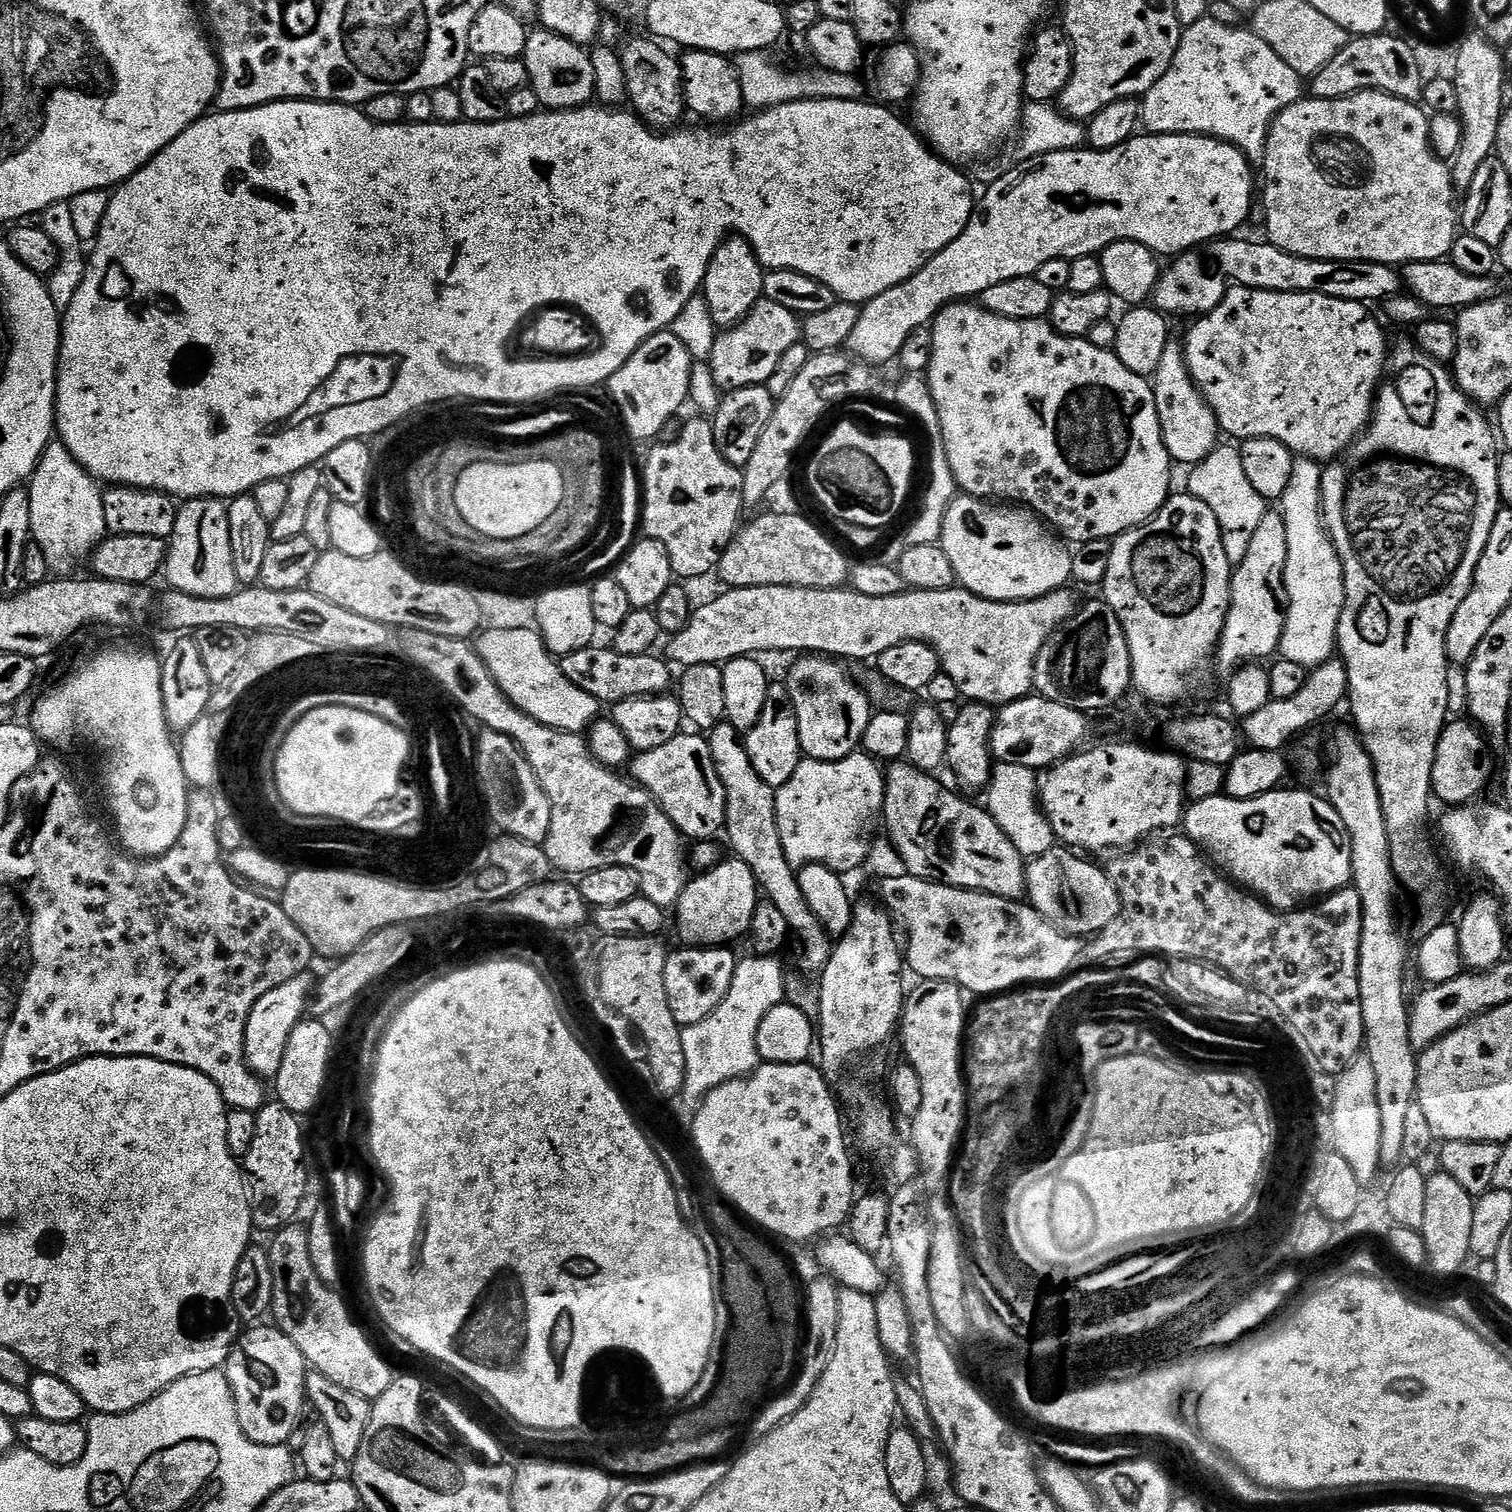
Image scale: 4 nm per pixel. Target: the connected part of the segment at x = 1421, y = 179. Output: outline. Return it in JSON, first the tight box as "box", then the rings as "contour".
{"box":[1262,92,1458,266],"contour":[[[1356,92],[1352,96],[1346,98],[1338,98],[1337,100],[1317,100],[1315,98],[1301,98],[1296,104],[1286,106],[1284,110],[1273,118],[1272,125],[1269,127],[1268,140],[1265,142],[1265,156],[1262,163],[1264,176],[1268,181],[1264,184],[1264,220],[1268,223],[1267,239],[1276,248],[1286,250],[1295,256],[1302,258],[1310,258],[1311,260],[1369,260],[1370,262],[1382,262],[1393,266],[1403,266],[1405,264],[1413,264],[1414,262],[1422,262],[1423,260],[1442,260],[1451,253],[1454,242],[1458,235],[1458,189],[1452,183],[1452,169],[1445,161],[1441,160],[1432,150],[1432,143],[1428,140],[1428,122],[1429,117],[1424,116],[1425,109],[1419,103],[1403,100],[1397,96],[1391,96],[1385,92]]]}

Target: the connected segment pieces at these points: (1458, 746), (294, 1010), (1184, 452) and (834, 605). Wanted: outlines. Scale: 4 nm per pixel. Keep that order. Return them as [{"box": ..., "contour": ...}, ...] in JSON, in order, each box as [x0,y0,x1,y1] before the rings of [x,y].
[{"box":[1432,718,1492,806],"contour":[[[1464,718],[1445,723],[1432,767],[1432,791],[1435,799],[1445,800],[1445,805],[1448,806],[1464,806],[1475,801],[1472,799],[1483,790],[1492,774],[1492,758],[1488,752],[1490,753],[1490,746],[1475,724]]]},{"box":[244,974,314,1078],"contour":[[[301,974],[290,978],[290,982],[282,982],[282,986],[270,990],[270,994],[262,994],[262,998],[258,998],[250,1010],[244,1035],[244,1060],[256,1077],[274,1078],[281,1069],[288,1035],[306,1016],[310,993],[314,988],[314,980],[310,977],[311,975]]]},{"box":[1152,339,1222,466],"contour":[[[1169,339],[1166,351],[1162,354],[1162,362],[1158,362],[1152,393],[1158,406],[1162,438],[1173,461],[1177,465],[1188,464],[1187,466],[1202,463],[1216,449],[1222,433],[1219,424],[1216,423],[1214,410],[1192,380],[1184,357],[1184,346],[1179,339]]]},{"box":[667,586,1078,706],"contour":[[[762,586],[761,588],[728,588],[724,590],[721,596],[713,598],[709,604],[704,604],[693,611],[692,617],[686,622],[686,626],[680,632],[671,633],[668,644],[667,659],[673,665],[680,664],[681,669],[690,666],[702,666],[703,664],[719,664],[721,666],[730,660],[736,659],[738,656],[752,656],[760,654],[756,652],[796,652],[792,654],[823,654],[829,658],[843,658],[848,660],[860,660],[856,662],[872,662],[877,656],[882,654],[882,650],[890,650],[890,646],[898,646],[902,642],[910,642],[911,640],[920,640],[923,644],[928,644],[936,651],[940,659],[942,671],[950,674],[950,678],[954,678],[954,682],[958,685],[961,697],[965,701],[975,702],[978,704],[991,704],[993,706],[1003,706],[1021,700],[1023,696],[1029,695],[1033,691],[1034,666],[1038,654],[1042,650],[1042,646],[1047,640],[1056,633],[1057,628],[1064,624],[1076,613],[1078,607],[1078,599],[1071,592],[1071,587],[1065,586],[1057,589],[1056,592],[1048,593],[1045,596],[1038,597],[1036,600],[1020,600],[1020,601],[990,601],[986,598],[978,597],[972,592],[961,586],[953,586],[946,590],[934,590],[933,592],[917,592],[915,590],[906,590],[902,594],[894,594],[890,598],[866,598],[866,594],[858,594],[849,590],[847,587],[839,588],[791,588],[790,586]]]}]

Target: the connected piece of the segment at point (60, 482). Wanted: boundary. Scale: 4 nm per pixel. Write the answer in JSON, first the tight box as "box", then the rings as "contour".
{"box":[27,442,109,573],"contour":[[[53,442],[46,446],[38,466],[32,472],[27,490],[30,494],[32,540],[42,550],[48,567],[53,573],[75,573],[72,571],[79,566],[80,560],[87,561],[96,547],[109,535],[101,485],[72,457],[70,450],[66,450],[64,444]]]}

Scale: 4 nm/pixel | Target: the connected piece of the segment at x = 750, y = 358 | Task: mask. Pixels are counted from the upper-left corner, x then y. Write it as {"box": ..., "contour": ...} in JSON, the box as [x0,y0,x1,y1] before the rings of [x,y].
{"box":[710,298,801,390],"contour":[[[762,298],[750,310],[750,314],[746,314],[741,324],[723,329],[717,335],[710,359],[714,382],[721,390],[767,385],[770,374],[774,374],[774,370],[778,370],[778,362],[782,362],[782,354],[786,354],[790,346],[801,343],[801,340],[801,317],[786,310],[786,306],[778,306],[778,302]]]}

